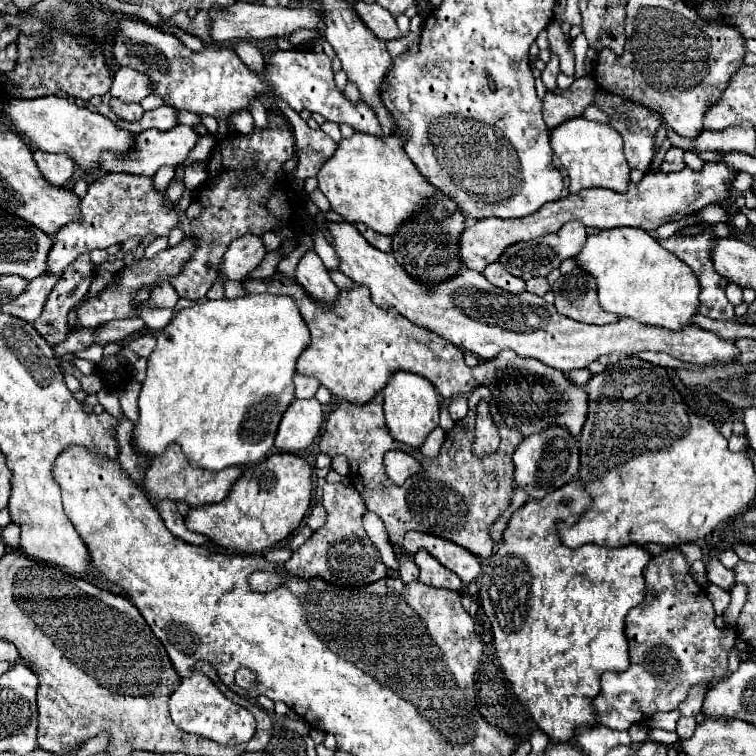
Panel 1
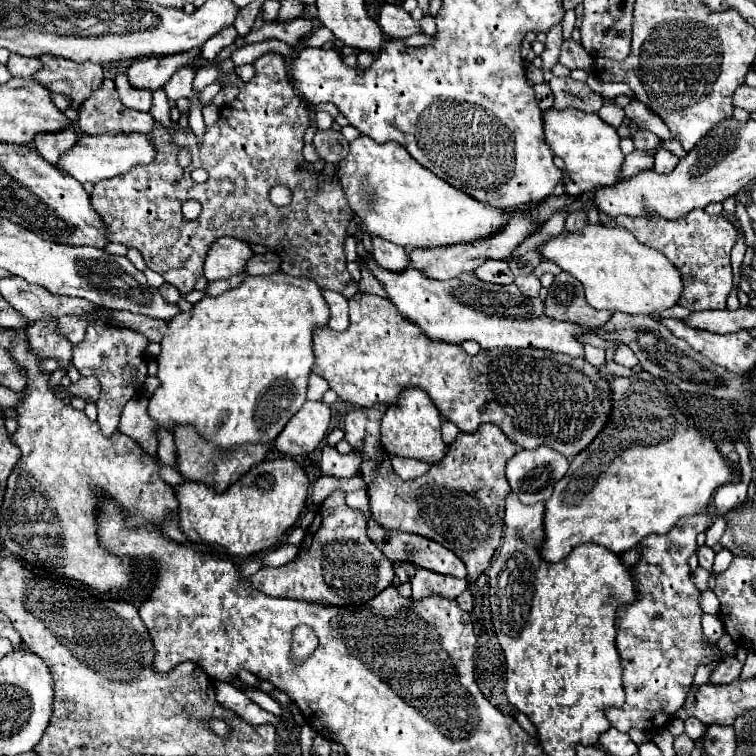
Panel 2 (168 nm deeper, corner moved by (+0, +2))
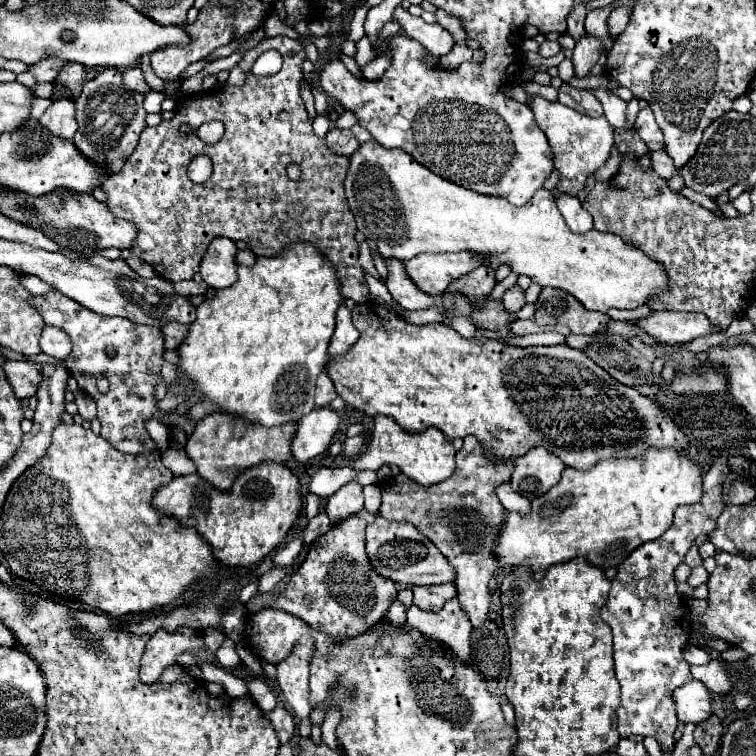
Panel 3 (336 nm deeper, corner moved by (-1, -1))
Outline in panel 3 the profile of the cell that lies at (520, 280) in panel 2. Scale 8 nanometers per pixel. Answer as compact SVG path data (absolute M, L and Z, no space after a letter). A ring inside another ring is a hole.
M518 285L510 287L510 289L502 295L502 307L504 307L506 313L516 313L516 311L522 309L522 305L524 305L524 291L522 291Z

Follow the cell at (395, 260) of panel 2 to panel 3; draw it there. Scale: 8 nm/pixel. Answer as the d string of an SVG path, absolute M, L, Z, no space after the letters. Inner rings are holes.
M386 261L386 265L388 265L386 287L388 287L392 299L400 307L404 307L408 311L418 311L418 309L430 309L436 305L436 299L432 295L420 293L420 289L416 289L416 285L412 285L408 275L404 273L402 261Z

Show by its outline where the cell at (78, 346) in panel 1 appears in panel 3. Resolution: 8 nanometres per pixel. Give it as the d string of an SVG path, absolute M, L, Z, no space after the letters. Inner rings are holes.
M168 325L162 331L164 331L164 337L166 337L166 349L176 351L178 345L182 345L182 341L188 335L188 325Z

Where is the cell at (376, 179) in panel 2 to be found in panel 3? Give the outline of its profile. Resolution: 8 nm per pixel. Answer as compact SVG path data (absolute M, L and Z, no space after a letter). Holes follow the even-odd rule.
M374 139L364 143L352 157L350 157L350 169L348 169L348 175L346 175L346 197L348 197L348 205L354 213L354 219L356 219L356 225L358 225L358 231L364 233L366 239L374 241L376 243L376 249L378 253L384 257L384 259L400 259L400 261L408 261L420 253L446 253L446 251L468 251L468 253L478 253L482 259L488 259L488 267L492 271L496 271L498 267L502 265L510 265L510 269L516 273L516 275L528 275L532 279L532 283L540 285L540 287L554 287L554 289L562 289L562 291L568 291L570 295L574 295L588 311L602 311L606 313L610 307L616 307L616 309L636 309L640 305L646 303L646 297L650 293L662 293L666 287L668 287L668 275L664 273L664 267L662 265L656 265L654 261L650 261L644 253L640 253L640 249L636 249L634 245L628 245L624 243L620 237L614 237L612 233L602 233L602 231L588 231L584 235L578 235L578 233L572 233L568 229L568 225L564 223L564 217L560 215L560 211L556 209L556 201L554 201L554 195L546 189L540 189L534 193L534 197L522 205L522 207L516 207L512 203L508 203L504 197L498 197L498 195L482 195L482 193L476 193L476 191L468 191L456 183L450 183L438 175L434 175L432 171L428 171L424 165L416 163L412 157L408 157L408 153L400 151L400 149L384 149L382 145L378 145Z

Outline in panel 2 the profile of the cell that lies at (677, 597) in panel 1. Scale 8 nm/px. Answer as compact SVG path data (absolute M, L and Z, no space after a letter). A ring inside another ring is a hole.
M703 514L703 518L689 518L687 522L679 522L671 534L643 538L639 544L641 562L633 568L639 598L617 610L615 624L627 700L621 712L619 708L607 708L607 720L621 732L631 728L649 732L669 724L675 710L683 706L697 668L723 660L723 652L707 642L703 634L701 592L695 588L687 564L689 556L697 550L697 534L705 532L709 522L709 514Z

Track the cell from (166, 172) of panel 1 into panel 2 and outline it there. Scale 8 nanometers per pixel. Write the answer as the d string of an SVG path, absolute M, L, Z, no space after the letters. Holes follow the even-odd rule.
M155 92L153 94L153 106L151 106L149 112L153 114L153 118L157 122L163 122L165 128L175 126L175 122L171 120L171 106L169 106L169 100L167 100L165 92Z

